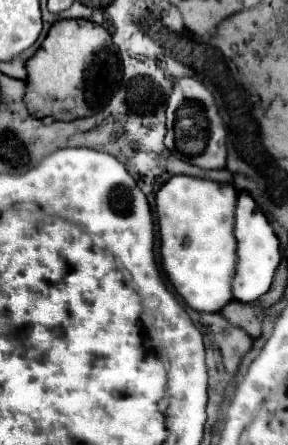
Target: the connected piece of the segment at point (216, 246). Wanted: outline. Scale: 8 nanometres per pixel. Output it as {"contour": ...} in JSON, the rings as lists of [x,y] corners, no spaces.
{"contour":[[[173,176],[169,182],[161,186],[161,190],[155,196],[155,212],[161,236],[161,268],[167,274],[173,288],[177,290],[177,294],[197,312],[219,312],[227,302],[233,300],[231,278],[235,274],[237,262],[237,240],[233,236],[235,206],[237,190],[231,184],[221,186],[217,182],[191,176]]]}

